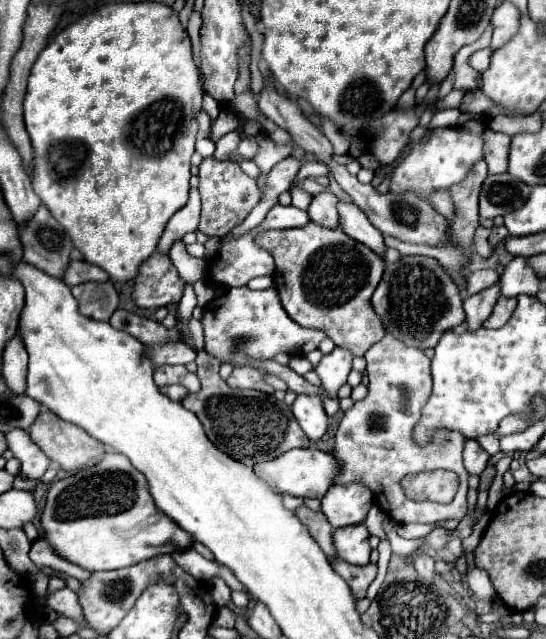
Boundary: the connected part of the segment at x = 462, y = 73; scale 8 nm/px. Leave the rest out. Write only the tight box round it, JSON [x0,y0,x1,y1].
[454,24,492,90]

